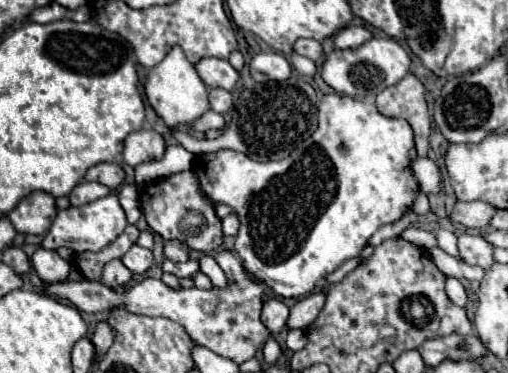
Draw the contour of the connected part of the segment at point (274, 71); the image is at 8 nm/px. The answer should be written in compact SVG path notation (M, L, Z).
M261 51L251 59L251 75L255 81L285 81L291 75L291 65L283 53Z

